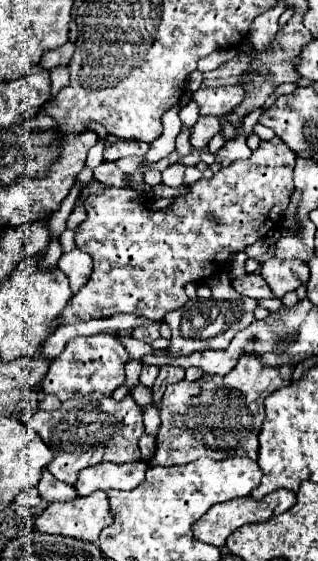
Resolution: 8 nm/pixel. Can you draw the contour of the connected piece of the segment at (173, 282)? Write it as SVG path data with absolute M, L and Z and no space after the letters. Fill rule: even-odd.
M273 138L273 140L265 140L259 144L259 148L253 150L251 158L247 160L239 160L239 162L233 162L229 166L223 166L219 172L215 172L215 176L211 180L205 180L201 178L199 182L191 184L189 186L189 192L187 194L179 194L173 198L173 204L169 204L167 208L163 210L153 210L151 204L147 202L145 196L141 196L137 190L133 188L107 188L103 194L97 194L97 196L89 196L85 200L85 208L87 208L87 218L81 226L77 226L75 230L75 242L77 242L77 248L87 252L91 258L93 258L93 274L89 278L89 282L79 290L79 294L75 294L69 304L63 308L63 312L57 316L55 320L55 328L57 326L63 326L63 324L77 324L77 322L83 322L83 320L91 320L91 318L109 318L113 314L121 314L121 312L127 312L127 314L137 314L137 316L145 316L149 320L163 320L163 316L169 312L169 310L177 310L181 308L185 302L187 302L187 294L183 290L183 286L187 282L203 282L211 276L215 276L231 258L233 254L241 252L245 246L249 244L255 244L257 240L265 238L271 230L275 230L275 226L281 222L281 214L283 210L289 206L289 200L291 200L291 194L293 194L293 158L295 154L289 150L289 146L281 140L281 138Z

